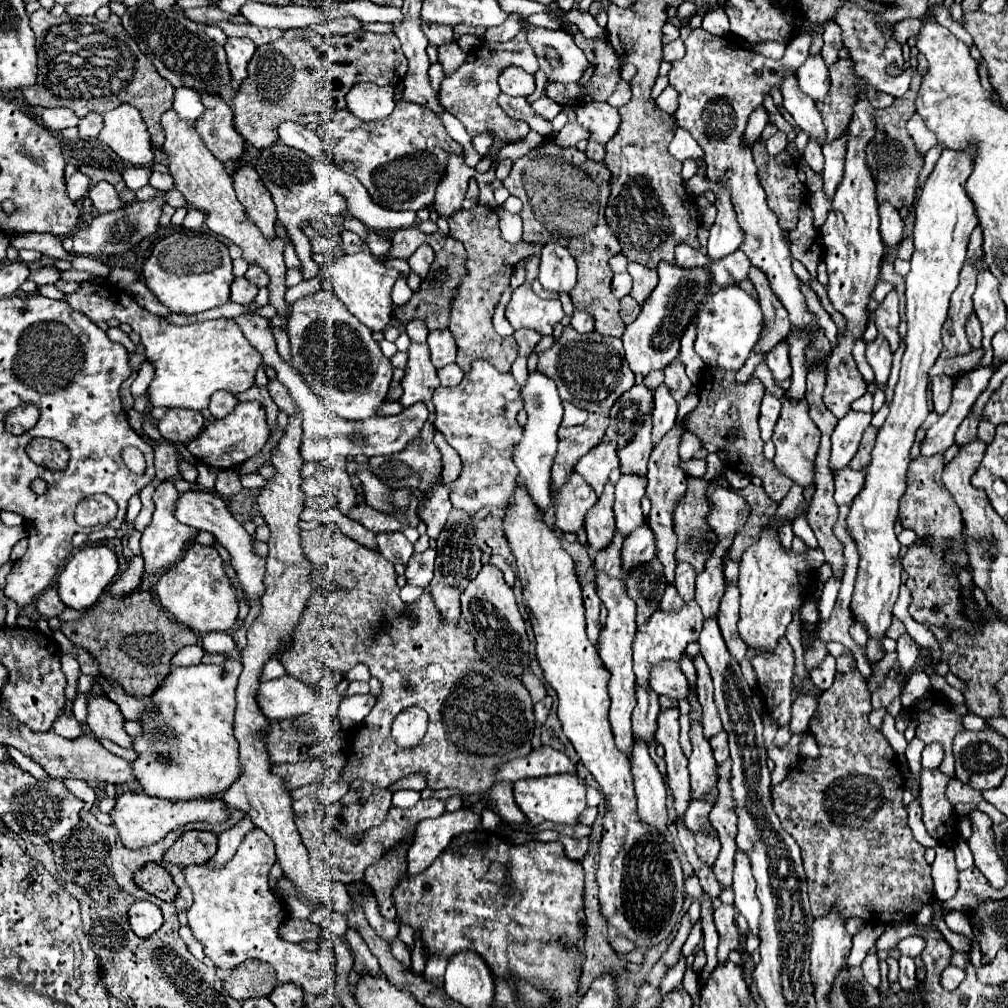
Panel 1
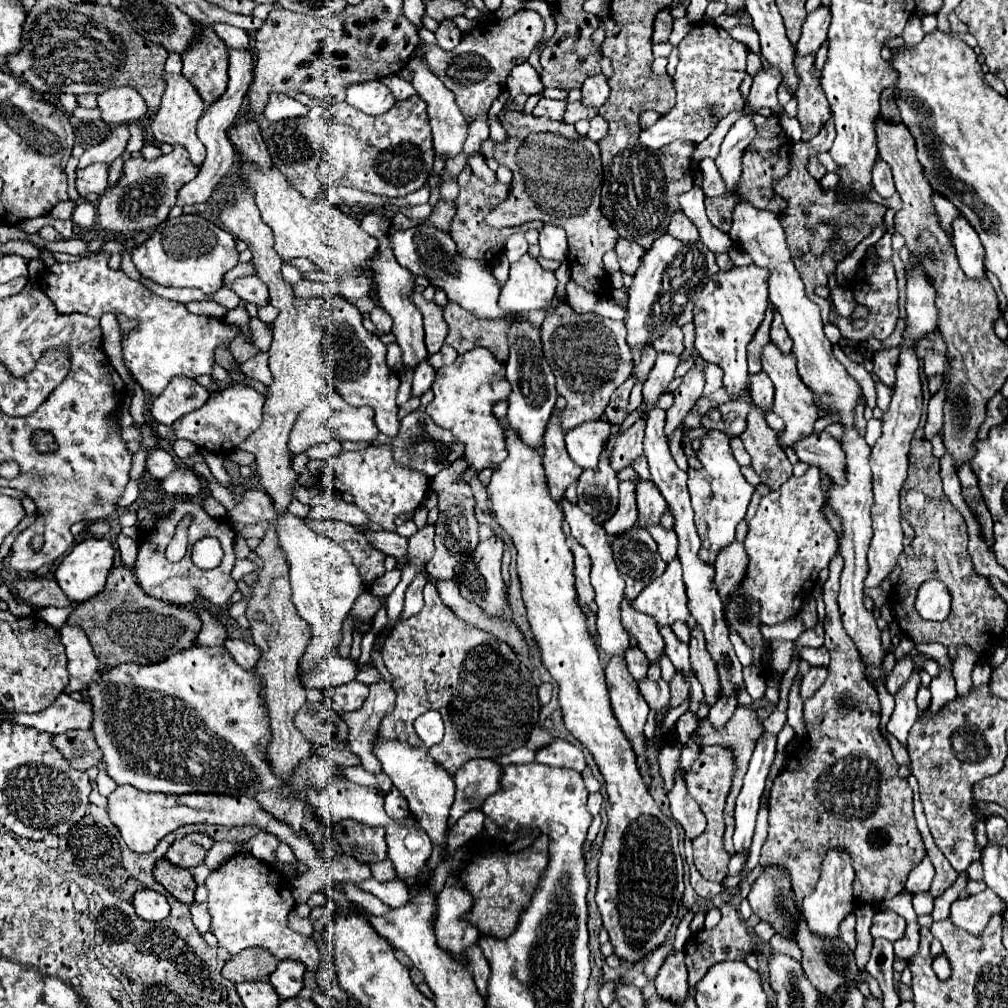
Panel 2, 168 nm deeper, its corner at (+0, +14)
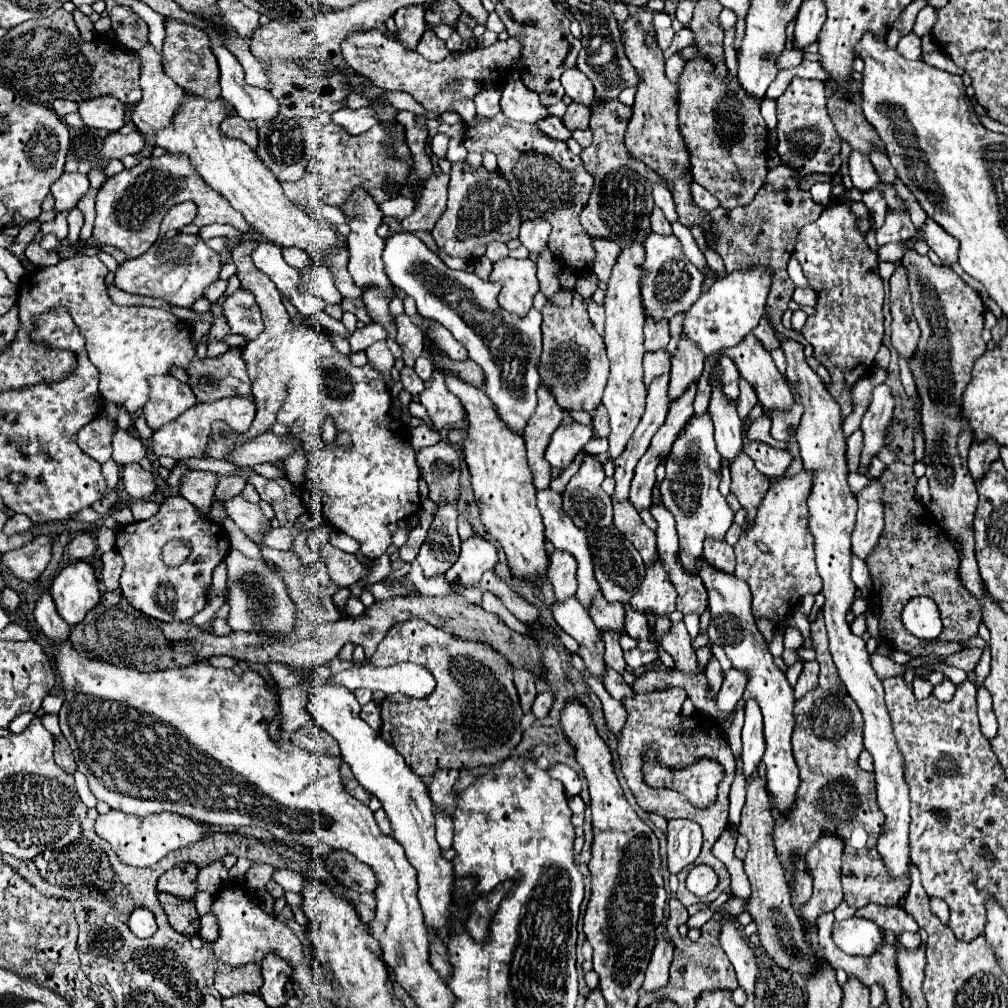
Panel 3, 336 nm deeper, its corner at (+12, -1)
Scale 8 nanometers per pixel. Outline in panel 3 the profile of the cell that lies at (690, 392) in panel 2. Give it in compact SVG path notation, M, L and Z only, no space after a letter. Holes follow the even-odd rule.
M682 335L678 351L672 357L668 401L674 403L694 381L702 377L702 371L704 371L704 355Z

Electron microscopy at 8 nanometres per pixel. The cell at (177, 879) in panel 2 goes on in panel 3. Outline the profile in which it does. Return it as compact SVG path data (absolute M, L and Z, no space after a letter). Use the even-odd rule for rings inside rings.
M158 893L158 899L160 899L160 905L164 907L164 911L168 915L170 925L178 933L182 933L186 937L194 937L194 933L200 925L198 923L200 915L196 913L194 903L188 899L176 899L174 895L164 895L164 893Z

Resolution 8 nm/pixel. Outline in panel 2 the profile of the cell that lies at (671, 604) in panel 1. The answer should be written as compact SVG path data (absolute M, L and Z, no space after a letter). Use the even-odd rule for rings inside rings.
M648 524L646 530L656 540L657 550L666 563L671 562L677 557L678 539L672 530L662 528L660 524Z

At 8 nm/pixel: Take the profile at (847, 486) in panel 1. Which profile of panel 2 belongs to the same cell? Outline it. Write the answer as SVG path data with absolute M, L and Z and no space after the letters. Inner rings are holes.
M826 430L808 434L806 438L792 444L792 450L800 462L816 466L836 484L844 484L844 452L840 442L834 440Z

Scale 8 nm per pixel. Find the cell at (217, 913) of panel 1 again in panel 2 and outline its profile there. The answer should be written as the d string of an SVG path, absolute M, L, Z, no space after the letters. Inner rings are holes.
M234 856L220 868L212 870L206 880L208 906L212 914L212 932L218 944L230 954L238 954L250 946L268 948L278 960L300 960L308 970L316 970L320 952L312 936L298 934L288 926L288 914L294 898L288 888L282 888L282 874L254 856Z

